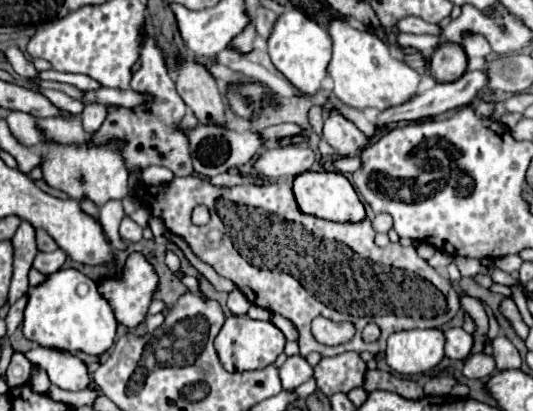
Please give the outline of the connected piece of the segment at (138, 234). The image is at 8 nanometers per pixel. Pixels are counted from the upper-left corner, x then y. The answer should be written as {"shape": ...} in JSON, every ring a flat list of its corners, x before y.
{"shape":[[124,217,120,223,120,237,136,243,142,239,142,227,138,223,134,223,130,217]]}

